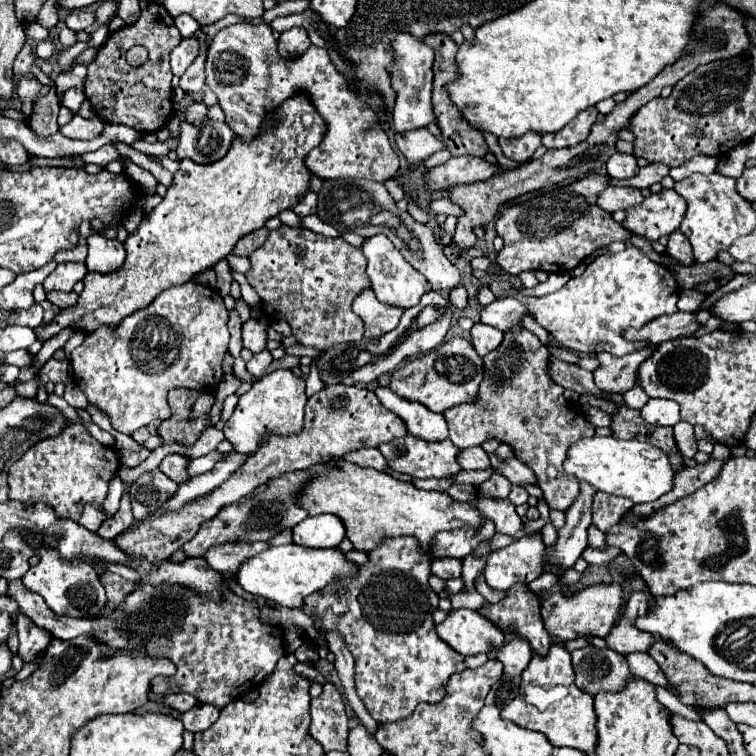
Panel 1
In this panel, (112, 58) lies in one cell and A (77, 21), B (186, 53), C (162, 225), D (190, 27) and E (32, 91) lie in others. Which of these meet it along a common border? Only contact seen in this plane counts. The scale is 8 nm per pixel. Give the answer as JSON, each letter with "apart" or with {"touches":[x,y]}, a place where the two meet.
{"A":"apart","B":{"touches":[169,57]},"C":"apart","D":{"touches":[177,28]},"E":"apart"}

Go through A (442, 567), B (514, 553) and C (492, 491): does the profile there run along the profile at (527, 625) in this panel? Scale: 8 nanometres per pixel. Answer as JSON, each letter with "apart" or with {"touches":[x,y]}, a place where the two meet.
{"A":"apart","B":{"touches":[515,584]},"C":"apart"}

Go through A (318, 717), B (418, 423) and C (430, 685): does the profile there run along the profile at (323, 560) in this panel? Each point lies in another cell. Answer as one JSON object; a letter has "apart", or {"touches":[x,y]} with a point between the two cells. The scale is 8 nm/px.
{"A":"apart","B":"apart","C":{"touches":[351,575]}}

